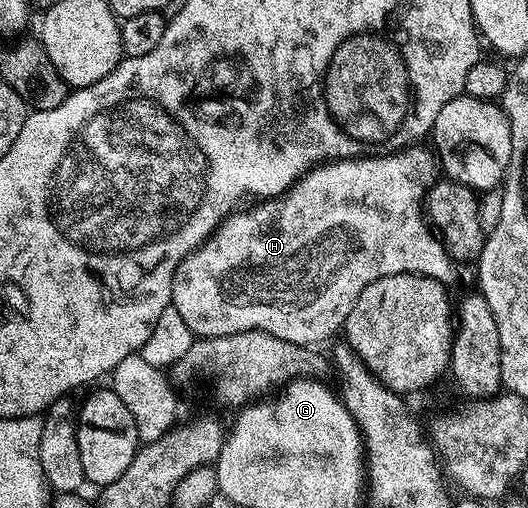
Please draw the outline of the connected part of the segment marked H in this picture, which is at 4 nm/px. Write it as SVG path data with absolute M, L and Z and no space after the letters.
M422 145L407 147L405 151L397 151L392 155L328 161L303 175L285 195L259 202L252 211L242 213L240 211L222 223L218 230L176 269L172 281L171 304L176 309L176 313L184 317L188 329L192 329L198 337L215 339L225 335L235 335L241 331L263 331L272 337L292 341L301 347L310 347L315 345L314 343L324 342L325 339L333 340L335 338L333 335L337 331L339 334L345 328L348 313L352 313L352 305L356 305L360 293L364 293L364 289L368 289L372 281L380 281L380 277L423 275L432 277L444 285L450 285L453 281L456 264L441 240L428 228L424 220L424 198L434 182L436 182L436 155L433 150L425 151Z

